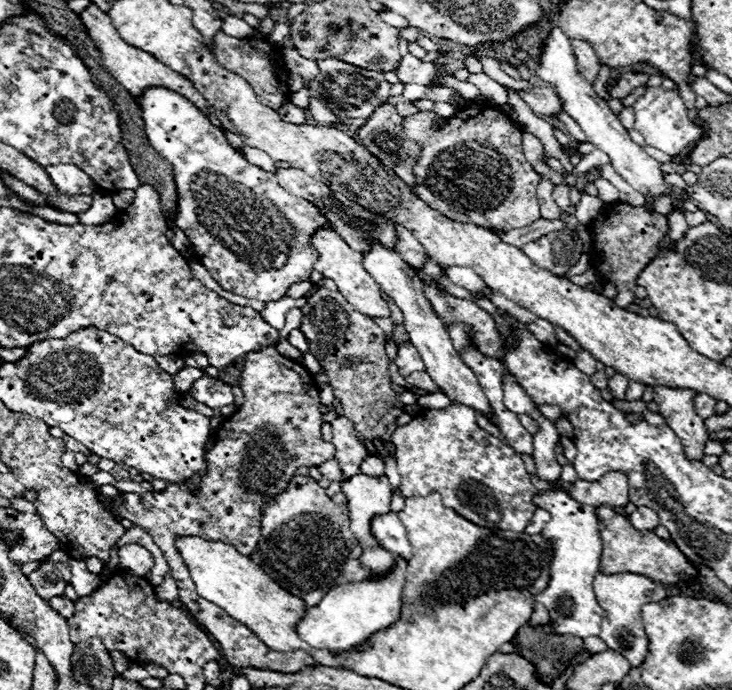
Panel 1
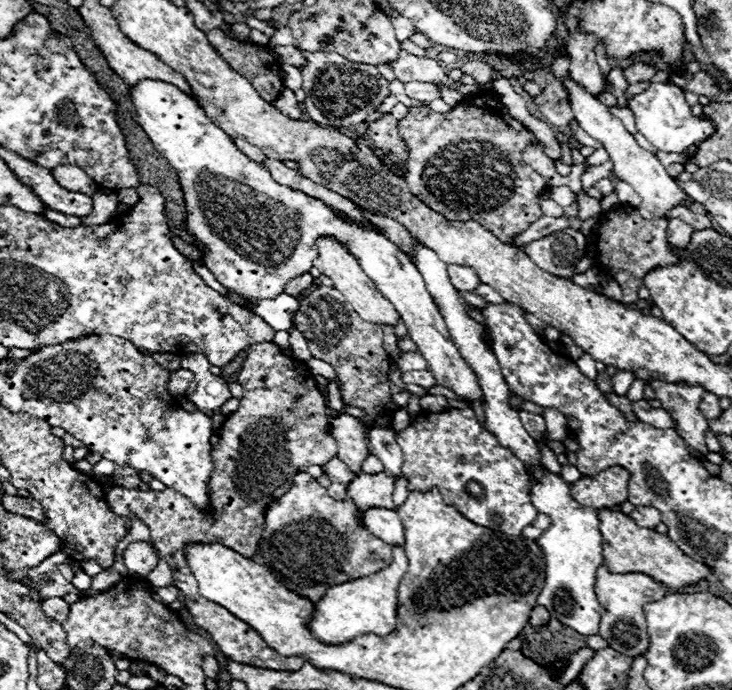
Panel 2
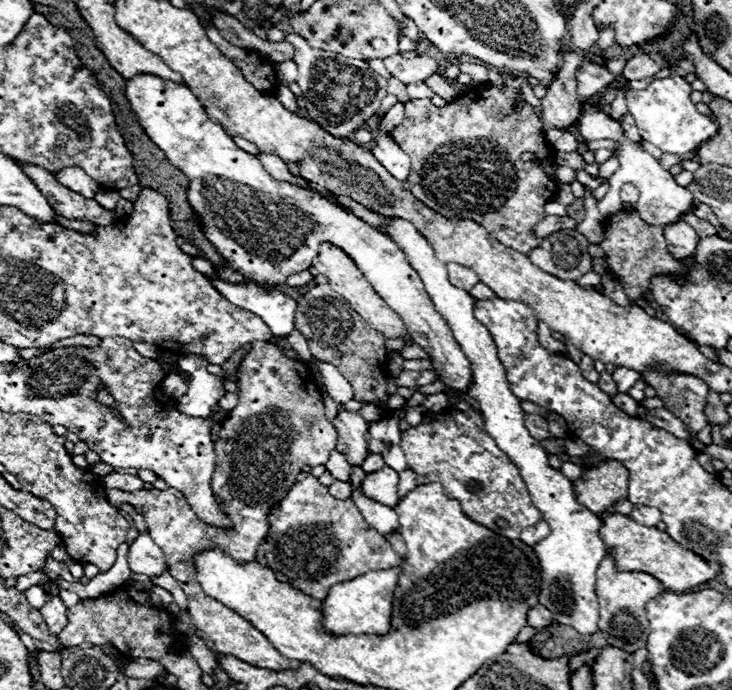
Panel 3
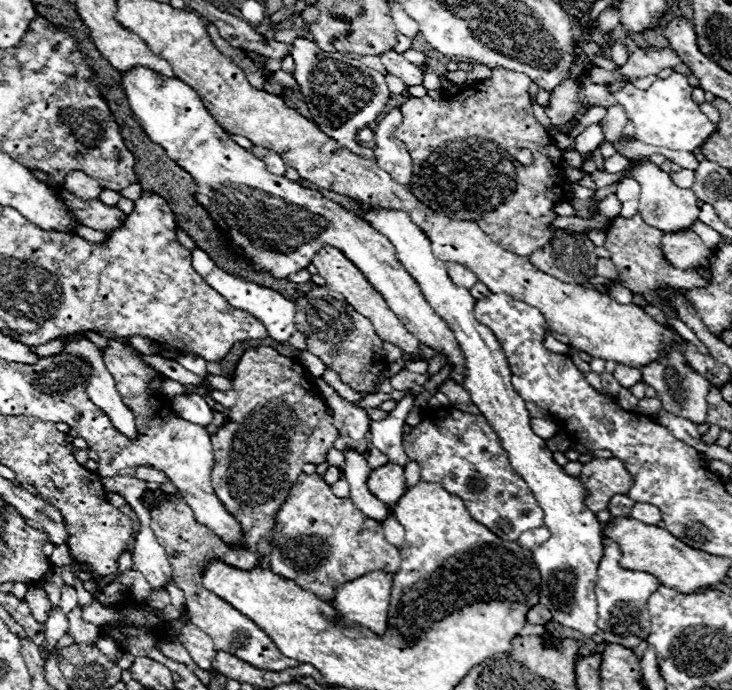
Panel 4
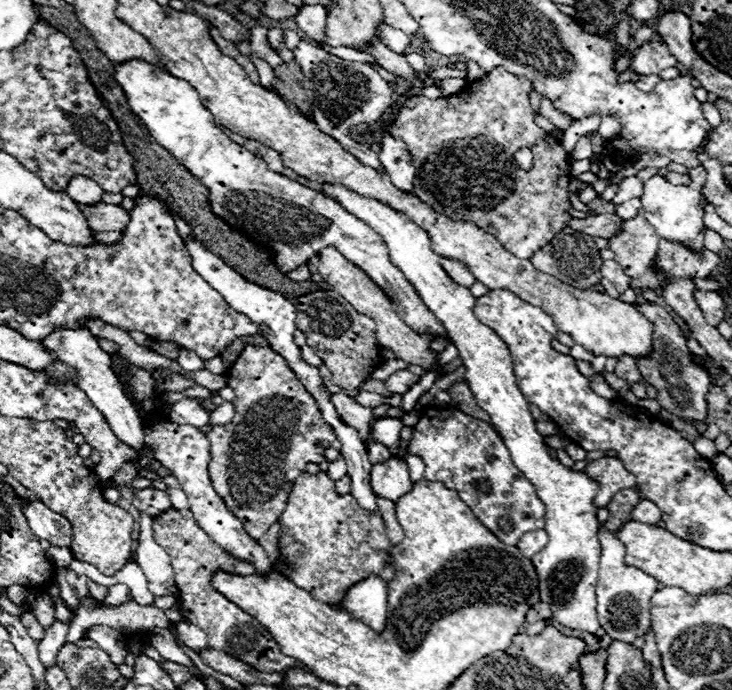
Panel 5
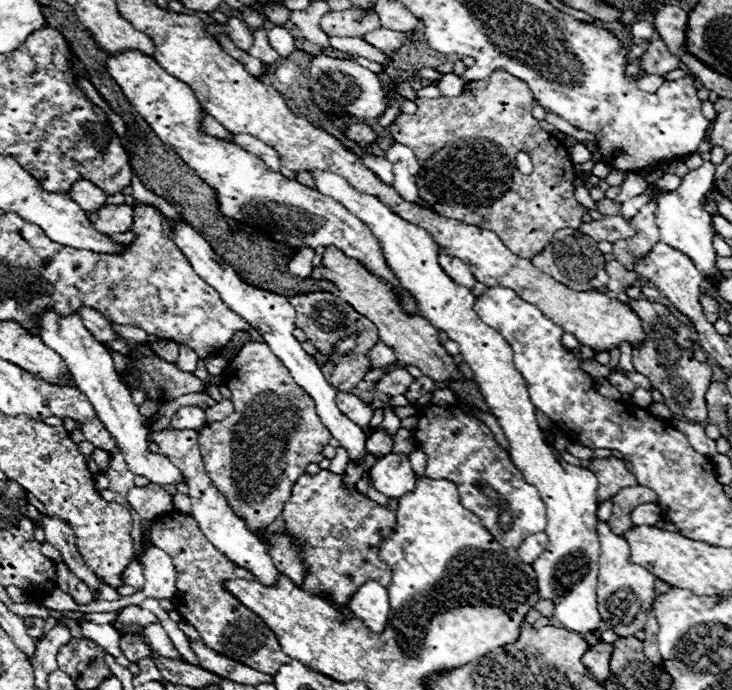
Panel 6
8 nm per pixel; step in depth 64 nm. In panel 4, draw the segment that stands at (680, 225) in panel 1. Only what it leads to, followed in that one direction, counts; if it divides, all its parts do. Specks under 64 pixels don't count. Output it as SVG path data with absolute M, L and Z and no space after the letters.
M690 228L678 230L678 232L668 232L668 234L664 234L662 240L664 240L662 242L664 256L676 268L696 270L696 268L706 266L706 258L710 256L710 250L702 244L702 240Z

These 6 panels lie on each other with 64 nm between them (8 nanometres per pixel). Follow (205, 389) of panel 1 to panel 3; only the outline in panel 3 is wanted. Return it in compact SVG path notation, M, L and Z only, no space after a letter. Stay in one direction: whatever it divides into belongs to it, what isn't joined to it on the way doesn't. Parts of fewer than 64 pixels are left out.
M180 356L178 366L186 370L192 380L188 392L176 400L176 408L180 412L186 412L188 416L210 418L212 408L218 406L218 400L226 394L222 378L206 370L208 362L202 356Z

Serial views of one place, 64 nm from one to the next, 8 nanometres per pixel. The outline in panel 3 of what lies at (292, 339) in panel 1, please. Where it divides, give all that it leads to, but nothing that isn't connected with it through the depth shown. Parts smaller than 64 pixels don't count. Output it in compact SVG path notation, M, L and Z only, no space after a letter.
M294 330L294 332L290 332L288 334L288 338L286 338L288 342L290 342L290 346L292 346L292 350L300 356L300 360L304 360L304 362L308 362L310 358L312 358L312 354L310 354L310 350L308 350L308 344L306 344L306 338L298 332L298 330Z

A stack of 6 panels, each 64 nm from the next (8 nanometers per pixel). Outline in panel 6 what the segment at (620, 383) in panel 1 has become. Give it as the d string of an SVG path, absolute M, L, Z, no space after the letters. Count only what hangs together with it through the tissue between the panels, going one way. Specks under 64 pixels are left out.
M622 344L620 348L620 362L618 362L618 372L620 374L628 374L628 372L636 372L634 364L632 364L632 348L628 344Z

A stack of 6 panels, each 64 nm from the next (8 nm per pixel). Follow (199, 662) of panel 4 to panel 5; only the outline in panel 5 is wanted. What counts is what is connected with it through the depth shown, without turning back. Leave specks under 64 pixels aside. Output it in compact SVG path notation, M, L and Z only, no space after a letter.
M178 622L176 628L178 628L180 640L182 640L190 650L194 650L196 654L200 654L202 650L208 650L208 648L210 648L206 634L204 634L198 626L192 626L190 622Z

